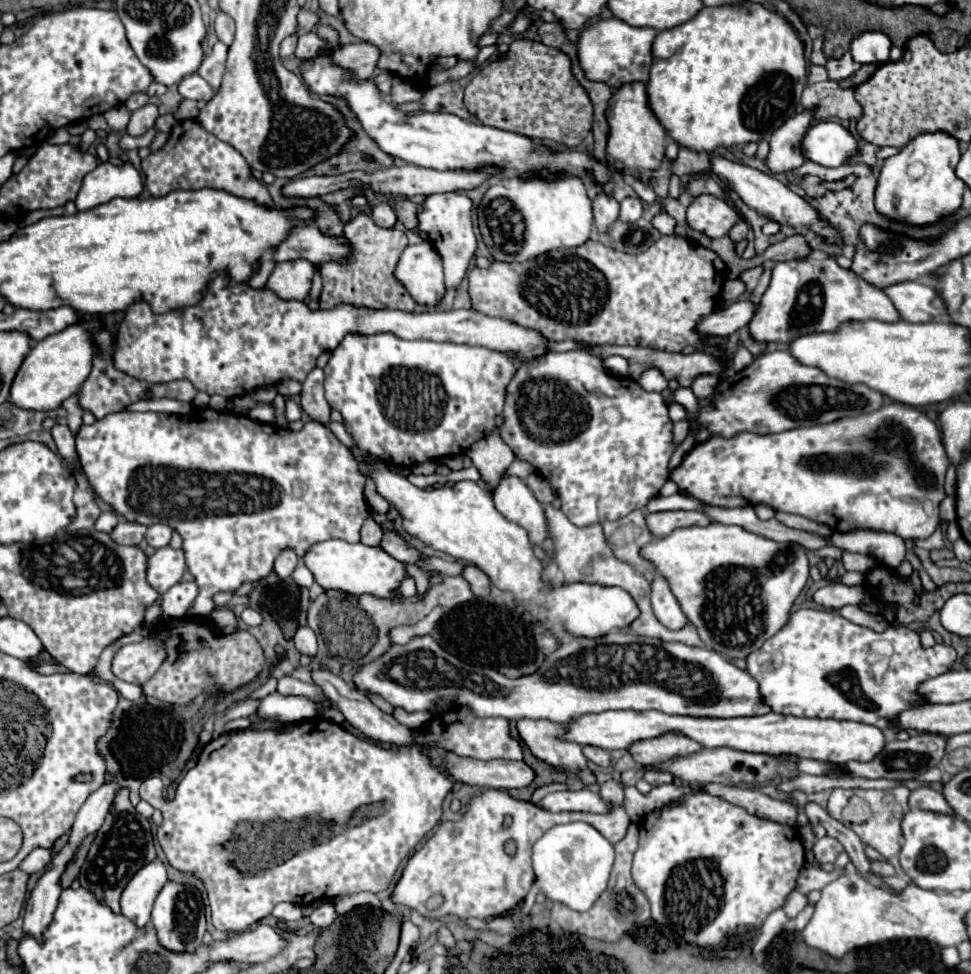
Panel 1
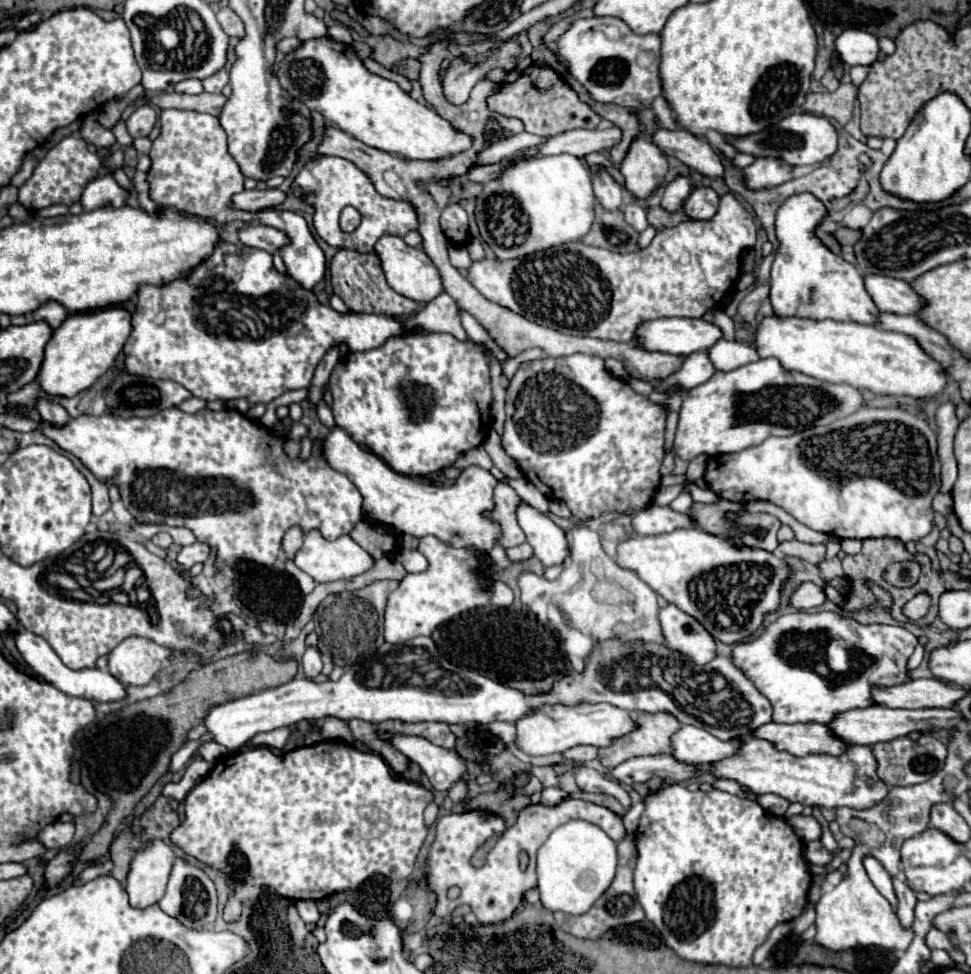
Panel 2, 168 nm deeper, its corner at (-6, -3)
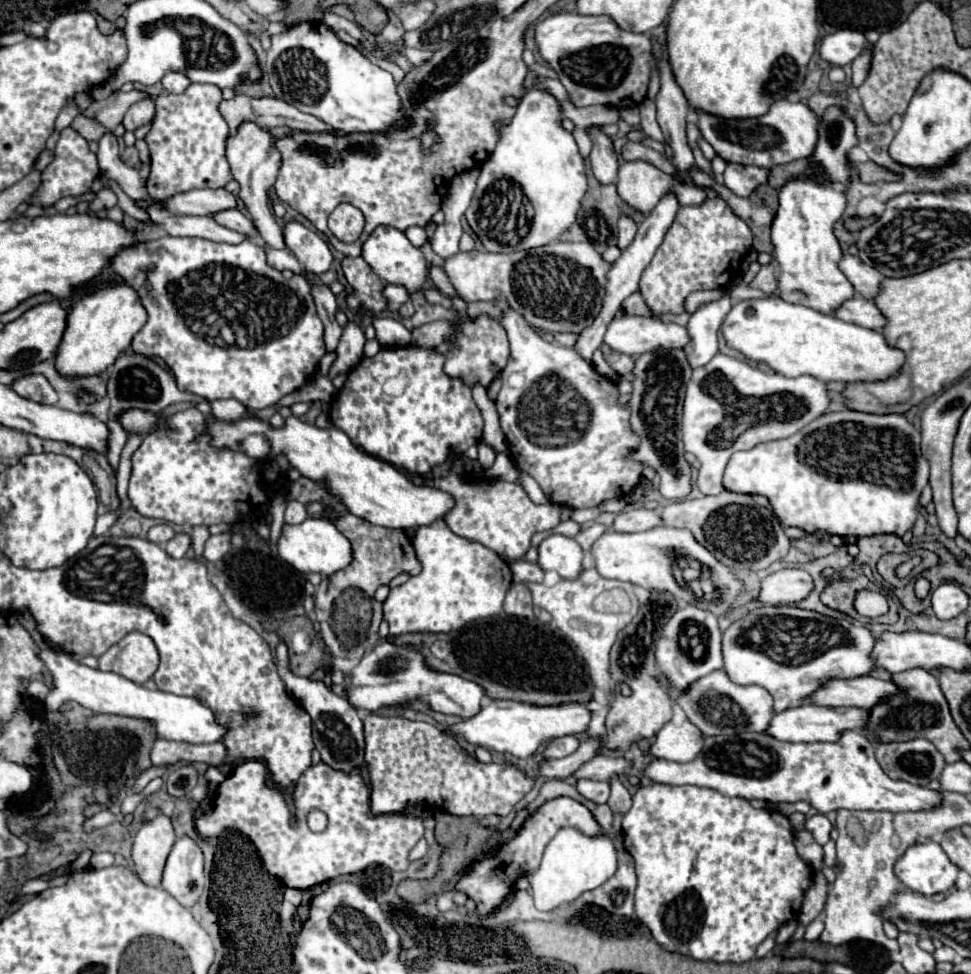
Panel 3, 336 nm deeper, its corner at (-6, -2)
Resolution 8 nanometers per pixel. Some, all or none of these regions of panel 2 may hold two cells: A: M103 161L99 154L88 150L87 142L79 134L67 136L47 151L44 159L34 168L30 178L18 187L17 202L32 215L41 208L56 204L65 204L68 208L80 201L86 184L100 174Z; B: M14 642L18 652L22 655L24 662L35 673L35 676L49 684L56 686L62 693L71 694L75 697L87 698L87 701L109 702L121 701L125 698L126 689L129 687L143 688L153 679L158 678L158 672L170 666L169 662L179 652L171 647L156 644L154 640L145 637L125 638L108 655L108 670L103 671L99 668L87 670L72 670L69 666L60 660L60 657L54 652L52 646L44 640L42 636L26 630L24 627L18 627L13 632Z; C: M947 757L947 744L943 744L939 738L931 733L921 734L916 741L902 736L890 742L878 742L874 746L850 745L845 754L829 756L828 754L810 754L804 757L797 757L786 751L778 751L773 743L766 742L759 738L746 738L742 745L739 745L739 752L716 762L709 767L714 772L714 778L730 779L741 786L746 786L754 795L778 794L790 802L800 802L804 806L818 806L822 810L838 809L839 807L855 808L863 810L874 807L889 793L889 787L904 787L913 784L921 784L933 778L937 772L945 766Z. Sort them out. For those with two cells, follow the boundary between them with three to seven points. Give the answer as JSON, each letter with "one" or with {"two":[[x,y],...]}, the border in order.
{"A":"one","B":{"two":[[108,669],[117,679],[126,688]]},"C":{"two":[[871,747],[876,765],[876,774],[889,786]]}}

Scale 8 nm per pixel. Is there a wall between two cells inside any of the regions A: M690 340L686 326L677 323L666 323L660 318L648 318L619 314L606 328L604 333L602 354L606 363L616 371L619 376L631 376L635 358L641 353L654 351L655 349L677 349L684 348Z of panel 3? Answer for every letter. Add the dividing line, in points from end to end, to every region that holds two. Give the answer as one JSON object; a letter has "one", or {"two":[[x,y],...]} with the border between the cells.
{"A":{"two":[[603,344],[620,352],[630,354],[634,358]]}}

